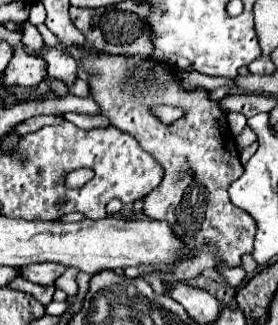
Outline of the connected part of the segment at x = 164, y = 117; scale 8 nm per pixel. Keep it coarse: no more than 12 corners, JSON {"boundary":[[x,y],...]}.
{"boundary":[[167,105],[153,107],[161,121],[175,121],[181,117],[181,109]]}

